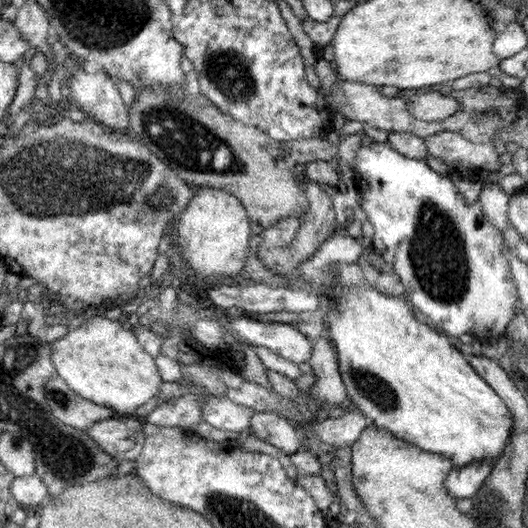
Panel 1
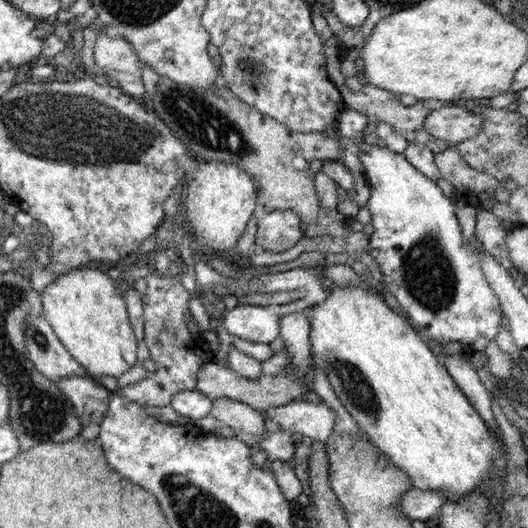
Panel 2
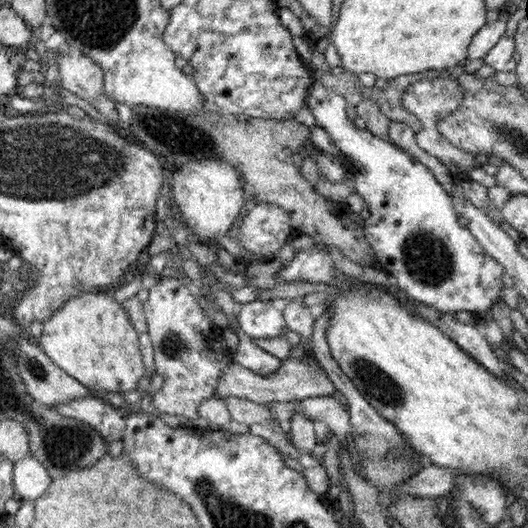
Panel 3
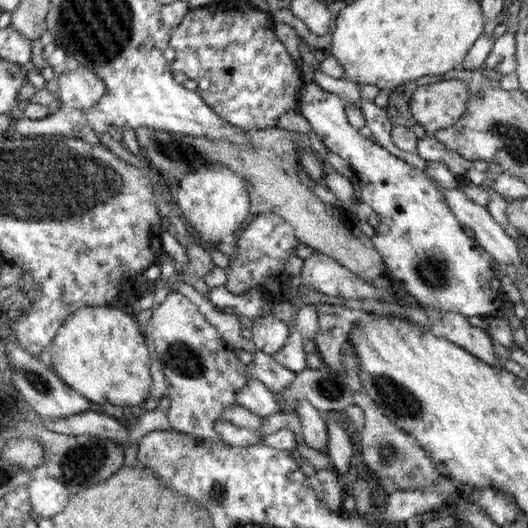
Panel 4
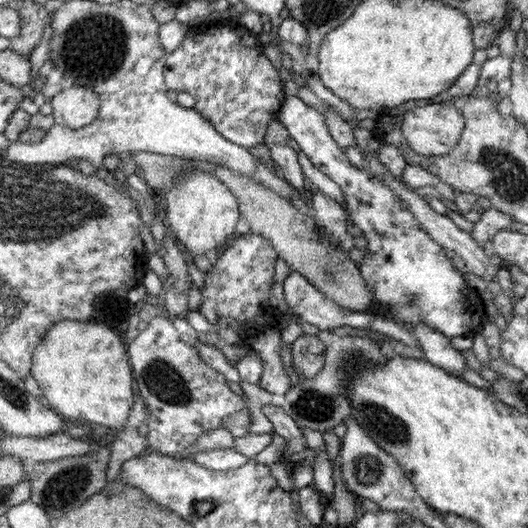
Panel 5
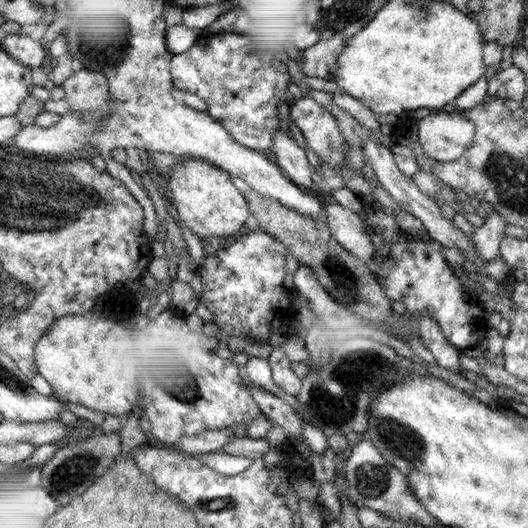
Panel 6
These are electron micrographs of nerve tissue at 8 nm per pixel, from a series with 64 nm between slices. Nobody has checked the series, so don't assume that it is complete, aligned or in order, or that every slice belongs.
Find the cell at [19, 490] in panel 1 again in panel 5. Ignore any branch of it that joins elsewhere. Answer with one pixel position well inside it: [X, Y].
[28, 521]

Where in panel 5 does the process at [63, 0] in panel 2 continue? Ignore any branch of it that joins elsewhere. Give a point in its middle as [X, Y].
[35, 18]

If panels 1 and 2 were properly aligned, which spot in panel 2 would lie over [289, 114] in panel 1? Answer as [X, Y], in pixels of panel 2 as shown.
[308, 110]

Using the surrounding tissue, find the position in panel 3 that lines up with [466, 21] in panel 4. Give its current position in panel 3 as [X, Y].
[467, 15]

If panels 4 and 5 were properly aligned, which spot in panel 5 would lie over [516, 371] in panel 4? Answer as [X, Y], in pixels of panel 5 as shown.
[496, 392]

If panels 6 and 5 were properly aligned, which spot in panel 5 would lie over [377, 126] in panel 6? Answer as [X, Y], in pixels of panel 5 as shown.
[362, 120]

